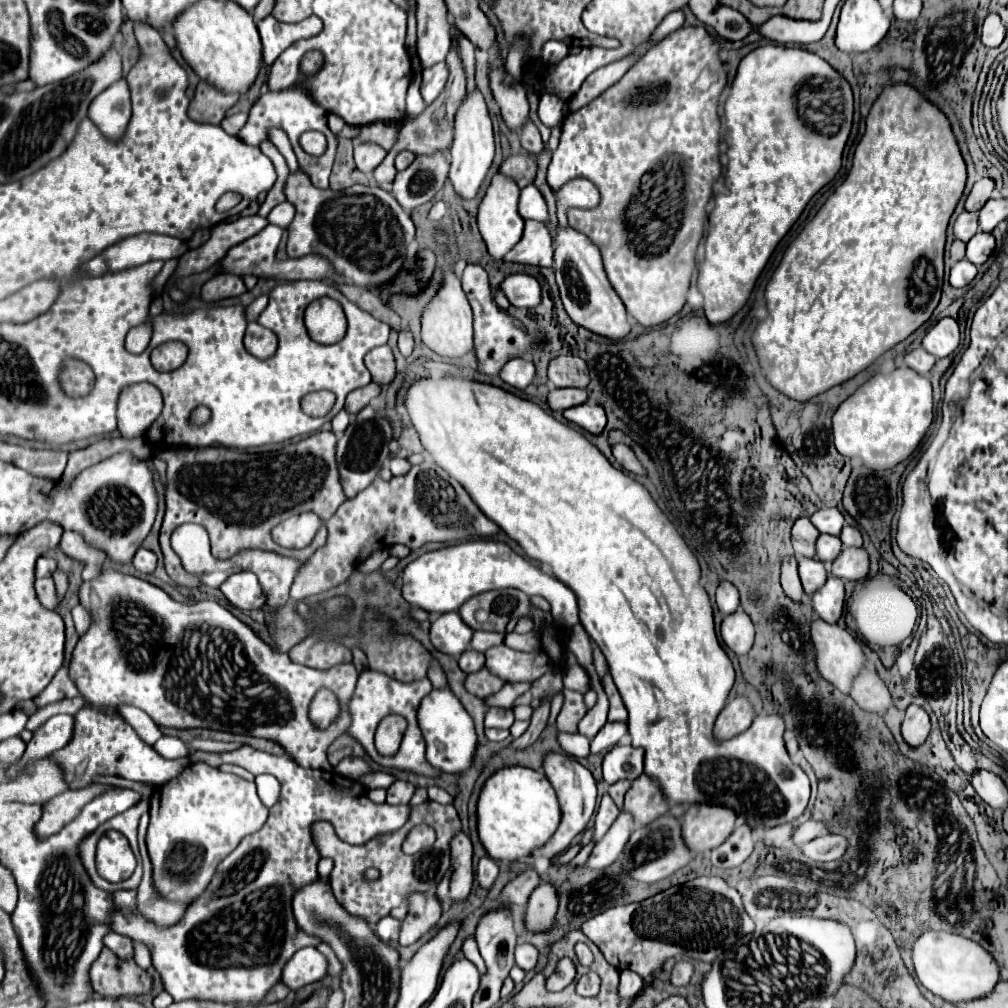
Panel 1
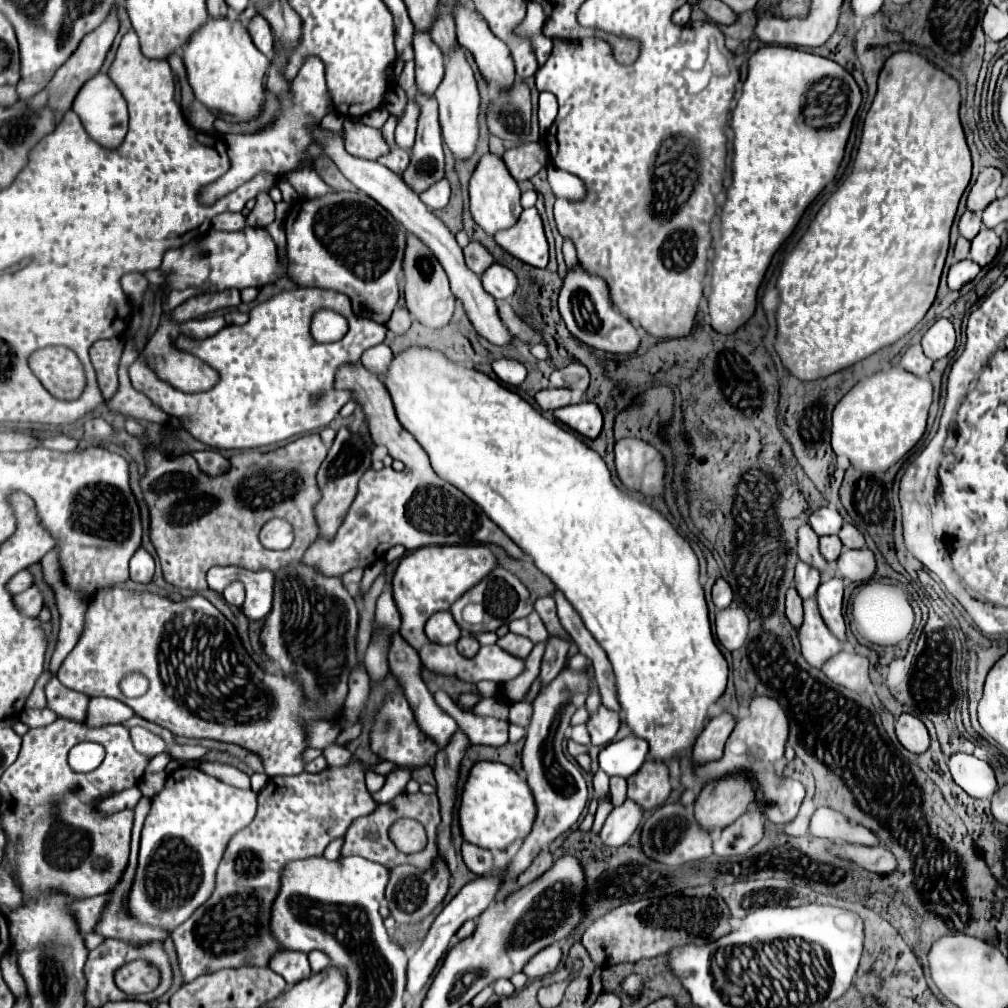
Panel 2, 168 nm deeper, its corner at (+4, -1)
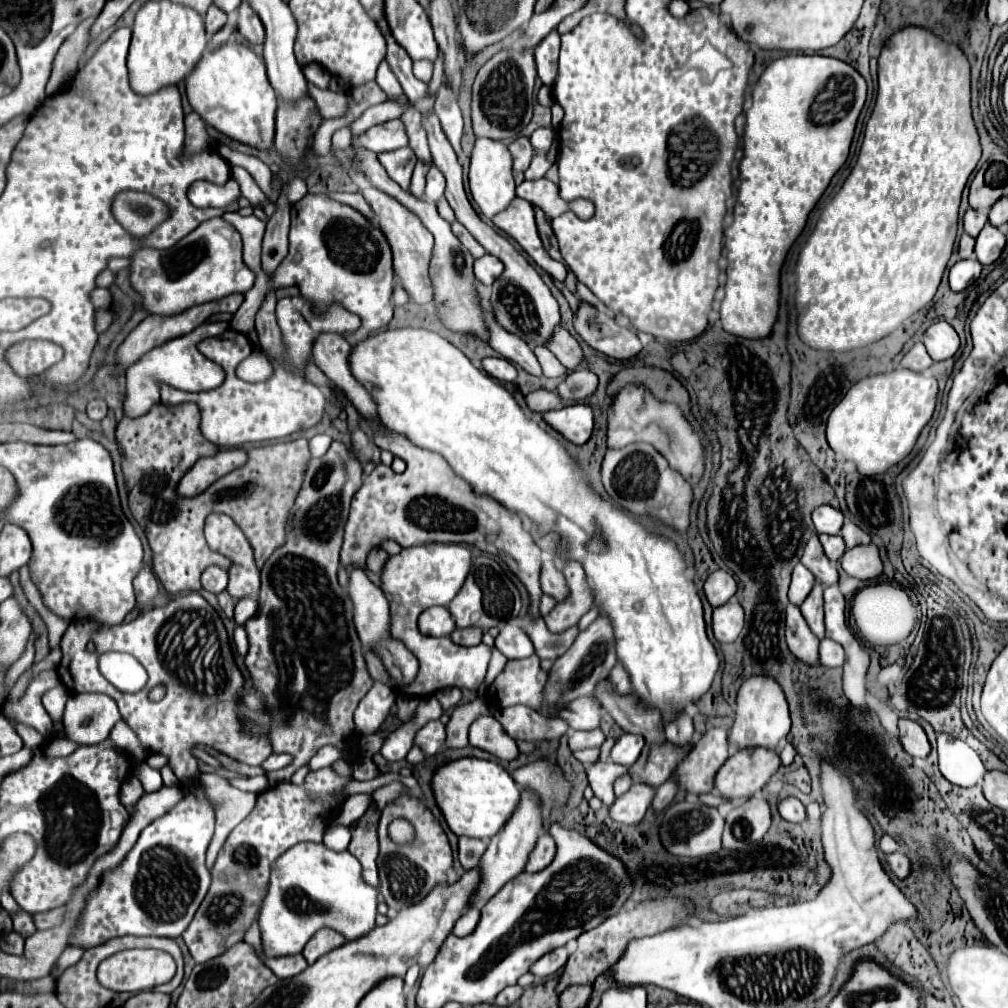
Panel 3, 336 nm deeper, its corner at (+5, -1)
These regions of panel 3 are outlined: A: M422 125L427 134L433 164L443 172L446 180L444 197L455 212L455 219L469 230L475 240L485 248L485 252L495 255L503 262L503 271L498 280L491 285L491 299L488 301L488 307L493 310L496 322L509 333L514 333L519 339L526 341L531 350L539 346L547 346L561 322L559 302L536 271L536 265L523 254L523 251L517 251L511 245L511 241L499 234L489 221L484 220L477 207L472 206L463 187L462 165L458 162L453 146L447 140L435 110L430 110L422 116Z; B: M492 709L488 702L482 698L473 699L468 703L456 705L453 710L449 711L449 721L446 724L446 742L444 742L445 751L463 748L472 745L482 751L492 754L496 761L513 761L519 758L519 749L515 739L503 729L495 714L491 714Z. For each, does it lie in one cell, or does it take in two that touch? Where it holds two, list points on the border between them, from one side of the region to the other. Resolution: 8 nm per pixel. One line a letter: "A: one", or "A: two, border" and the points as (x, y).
A: one
B: two, border (491, 714), (480, 715), (470, 725), (467, 732), (467, 739), (470, 743)

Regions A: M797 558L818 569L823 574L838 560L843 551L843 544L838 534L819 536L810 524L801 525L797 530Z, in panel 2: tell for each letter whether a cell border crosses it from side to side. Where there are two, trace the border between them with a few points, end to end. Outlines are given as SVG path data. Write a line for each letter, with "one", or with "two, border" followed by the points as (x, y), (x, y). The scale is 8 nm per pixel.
A: two, border (819, 536), (818, 550), (831, 565)

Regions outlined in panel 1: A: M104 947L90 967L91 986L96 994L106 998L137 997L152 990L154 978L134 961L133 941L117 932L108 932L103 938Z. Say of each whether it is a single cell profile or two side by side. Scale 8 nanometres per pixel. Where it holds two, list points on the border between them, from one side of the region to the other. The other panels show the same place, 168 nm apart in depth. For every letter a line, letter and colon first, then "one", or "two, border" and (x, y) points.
A: two, border (105, 948), (108, 947), (122, 958), (133, 957)

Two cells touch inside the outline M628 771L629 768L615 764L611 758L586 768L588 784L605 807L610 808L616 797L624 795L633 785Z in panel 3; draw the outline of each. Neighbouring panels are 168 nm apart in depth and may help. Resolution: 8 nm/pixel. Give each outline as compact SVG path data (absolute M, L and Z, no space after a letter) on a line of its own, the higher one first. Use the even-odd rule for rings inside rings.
M611 758L604 762L597 761L586 768L588 784L605 807L610 808L616 799L614 781L621 775L628 774L628 771L629 768L615 764Z
M629 774L621 775L614 781L614 794L616 797L621 797L625 792L629 790L634 781L631 780Z

